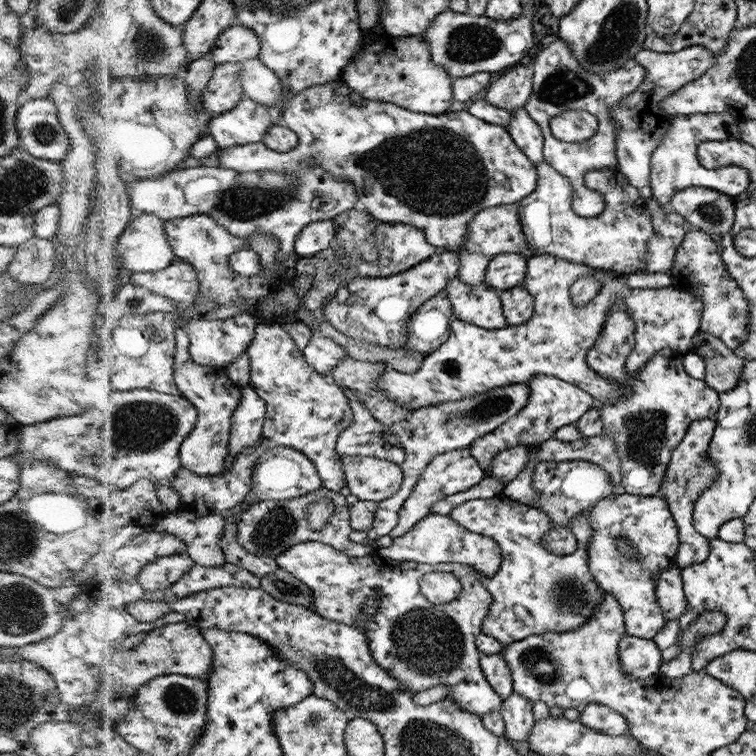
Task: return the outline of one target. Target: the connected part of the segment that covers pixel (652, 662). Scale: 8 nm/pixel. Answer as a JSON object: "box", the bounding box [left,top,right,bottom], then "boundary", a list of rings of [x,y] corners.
{"box":[620,635,662,680],"boundary":[[[626,635],[620,643],[620,657],[623,672],[633,680],[659,680],[662,656],[653,639]]]}

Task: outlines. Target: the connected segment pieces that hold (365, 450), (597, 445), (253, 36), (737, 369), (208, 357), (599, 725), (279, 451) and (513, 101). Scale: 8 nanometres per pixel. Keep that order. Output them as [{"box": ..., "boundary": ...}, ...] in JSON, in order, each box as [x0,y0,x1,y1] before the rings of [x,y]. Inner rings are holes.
[{"box":[338,386,405,465],"boundary":[[[348,386],[346,395],[350,397],[353,408],[353,423],[350,429],[342,434],[338,442],[338,451],[342,458],[346,456],[374,457],[384,459],[397,465],[405,460],[405,452],[398,437],[388,426],[384,426],[380,420],[372,417],[369,410],[358,400],[356,392],[352,392]]]},{"box":[539,432,620,481],"boundary":[[[600,432],[598,436],[580,437],[574,441],[548,439],[540,444],[539,458],[541,461],[564,462],[571,460],[590,460],[600,464],[610,472],[610,476],[620,481],[620,458],[616,454],[614,440]]]},{"box":[212,24,264,65],"boundary":[[[238,24],[222,33],[213,48],[212,56],[218,65],[231,62],[243,63],[260,57],[262,49],[264,49],[264,44],[257,32],[248,26]]]},{"box":[689,330,745,394],"boundary":[[[700,330],[694,336],[689,351],[704,359],[706,384],[711,385],[719,394],[733,391],[740,385],[745,359],[739,357],[719,337]]]},{"box":[186,312,263,368],"boundary":[[[248,312],[240,313],[229,319],[197,319],[186,323],[186,330],[190,332],[192,346],[190,353],[194,361],[211,367],[226,368],[230,363],[249,350],[252,342],[256,340],[258,325],[263,320]]]},{"box":[579,703,629,736],"boundary":[[[592,703],[580,710],[579,721],[596,732],[608,736],[624,735],[629,730],[629,722],[616,709]]]},{"box":[253,444,325,501],"boundary":[[[275,444],[258,459],[257,470],[254,471],[253,492],[261,501],[290,500],[324,489],[325,481],[317,464],[297,448]]]},{"box":[484,65,533,112],"boundary":[[[517,65],[510,72],[503,73],[486,88],[484,99],[498,108],[514,112],[526,106],[533,96],[533,69]]]}]

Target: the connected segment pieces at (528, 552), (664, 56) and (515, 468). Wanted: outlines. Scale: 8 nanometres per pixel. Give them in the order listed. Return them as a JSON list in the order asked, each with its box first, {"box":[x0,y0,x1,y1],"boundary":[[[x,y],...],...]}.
[{"box":[449,496,606,647],"boundary":[[[498,496],[488,499],[472,499],[456,506],[449,514],[462,528],[496,541],[501,548],[502,564],[492,578],[482,577],[489,592],[493,594],[493,606],[481,625],[482,633],[496,638],[503,647],[518,643],[527,637],[544,632],[568,632],[581,628],[591,620],[599,610],[606,593],[589,567],[589,544],[594,527],[588,523],[588,515],[581,513],[572,520],[572,531],[576,535],[577,550],[566,556],[550,552],[542,546],[542,537],[554,527],[552,520],[530,503]]]},{"box":[612,46,717,201],"boundary":[[[694,46],[684,48],[678,52],[662,53],[642,49],[634,56],[646,69],[646,80],[630,96],[626,96],[622,103],[612,108],[612,120],[619,128],[617,133],[618,172],[624,174],[628,183],[637,188],[641,198],[645,201],[652,199],[653,190],[650,176],[652,175],[653,153],[665,139],[672,115],[666,114],[660,108],[660,101],[666,96],[681,90],[688,83],[700,79],[710,67],[717,62],[717,56],[710,49]]]},{"box":[487,446,529,484],"boundary":[[[525,446],[512,447],[504,452],[498,452],[493,458],[493,470],[488,472],[487,476],[498,477],[504,481],[504,484],[511,482],[525,470],[529,459],[529,448]]]}]

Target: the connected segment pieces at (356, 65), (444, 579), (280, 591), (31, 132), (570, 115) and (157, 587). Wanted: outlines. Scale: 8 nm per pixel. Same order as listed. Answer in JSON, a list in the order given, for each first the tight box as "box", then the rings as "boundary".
[{"box":[343,32,452,115],"boundary":[[[364,32],[363,42],[360,43],[357,55],[345,68],[343,78],[359,98],[391,102],[402,108],[413,109],[414,112],[441,115],[446,113],[452,102],[452,77],[433,60],[433,52],[424,36],[370,36]]]},{"box":[421,572,462,604],"boundary":[[[452,572],[426,573],[421,576],[421,592],[434,604],[453,601],[461,594],[462,584]]]},{"box":[262,567,314,608],"boundary":[[[282,567],[266,574],[262,586],[266,592],[284,602],[314,608],[314,589]]]},{"box":[16,98,68,162],"boundary":[[[50,98],[30,99],[18,108],[16,129],[22,150],[38,159],[61,162],[68,153],[68,136],[62,129],[56,105]]]},{"box":[552,110,598,144],"boundary":[[[569,110],[552,120],[552,136],[565,144],[585,142],[598,128],[598,118],[586,110]]]},{"box":[138,551,196,591],"boundary":[[[188,551],[184,554],[162,557],[144,568],[138,579],[150,591],[164,591],[182,580],[194,565],[196,562]]]}]

